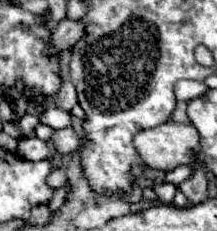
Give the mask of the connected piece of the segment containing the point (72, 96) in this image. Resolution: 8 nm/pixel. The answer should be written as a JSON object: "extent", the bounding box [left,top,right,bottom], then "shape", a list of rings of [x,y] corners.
{"extent":[55,80,77,112],"shape":[[[63,80],[59,92],[55,94],[55,106],[69,112],[75,104],[77,104],[77,92],[75,92],[75,86],[73,86],[69,80]]]}

